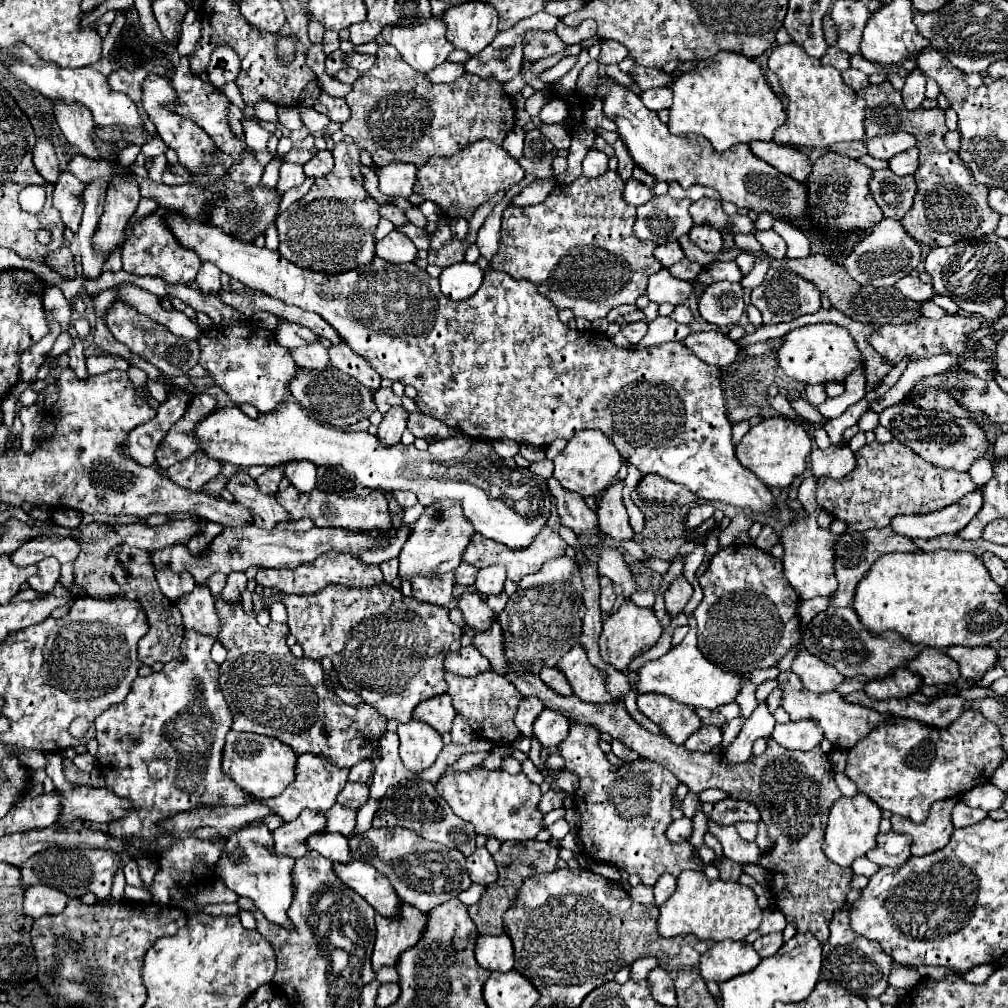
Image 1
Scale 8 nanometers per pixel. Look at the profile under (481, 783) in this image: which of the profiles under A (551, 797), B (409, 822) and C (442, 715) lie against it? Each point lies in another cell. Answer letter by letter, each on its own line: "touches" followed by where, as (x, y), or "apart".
A: touches (538, 806)
B: touches (453, 811)
C: apart

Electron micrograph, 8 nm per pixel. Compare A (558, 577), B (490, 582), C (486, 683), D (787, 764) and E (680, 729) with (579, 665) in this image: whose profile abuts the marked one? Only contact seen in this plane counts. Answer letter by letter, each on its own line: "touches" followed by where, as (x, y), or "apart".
A: touches (566, 652)
B: apart
C: apart
D: touches (593, 703)
E: apart

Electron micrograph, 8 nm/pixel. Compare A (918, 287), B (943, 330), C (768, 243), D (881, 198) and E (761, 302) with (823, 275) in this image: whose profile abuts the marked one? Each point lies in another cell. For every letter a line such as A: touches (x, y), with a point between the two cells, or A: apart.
A: touches (904, 296)
B: touches (899, 324)
C: touches (777, 258)
D: apart
E: touches (799, 275)

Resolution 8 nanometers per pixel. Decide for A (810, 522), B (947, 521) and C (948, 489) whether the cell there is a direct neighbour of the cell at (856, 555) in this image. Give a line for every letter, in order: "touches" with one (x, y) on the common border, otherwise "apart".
A: touches (833, 567)
B: touches (900, 533)
C: touches (867, 529)

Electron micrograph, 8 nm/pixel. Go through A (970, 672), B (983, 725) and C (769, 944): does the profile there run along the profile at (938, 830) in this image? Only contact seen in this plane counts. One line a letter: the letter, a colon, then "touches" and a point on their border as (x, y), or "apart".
A: apart
B: touches (928, 812)
C: apart

